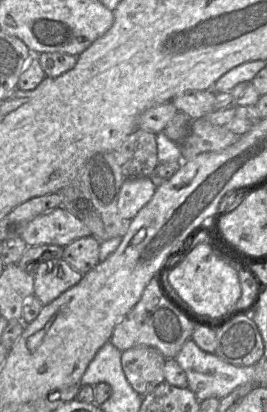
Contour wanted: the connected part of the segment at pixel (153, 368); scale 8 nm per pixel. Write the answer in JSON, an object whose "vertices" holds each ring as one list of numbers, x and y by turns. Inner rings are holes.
{"vertices":[[136,346,121,354,121,365,132,388,141,396,151,392,164,382,166,358,155,348]]}

